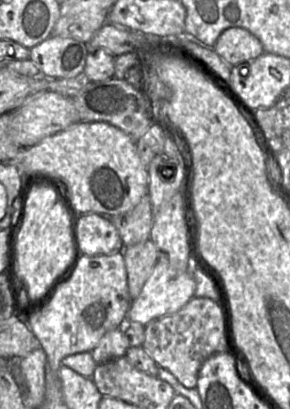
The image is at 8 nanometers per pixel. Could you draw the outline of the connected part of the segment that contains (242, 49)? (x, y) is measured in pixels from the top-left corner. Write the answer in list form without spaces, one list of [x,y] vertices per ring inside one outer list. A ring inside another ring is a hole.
[[[242,27],[224,30],[213,49],[231,66],[254,59],[265,52],[261,41]]]

